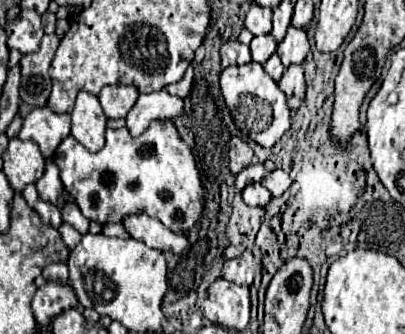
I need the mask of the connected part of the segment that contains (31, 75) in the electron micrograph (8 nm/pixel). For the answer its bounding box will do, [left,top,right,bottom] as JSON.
[21,34,59,106]

